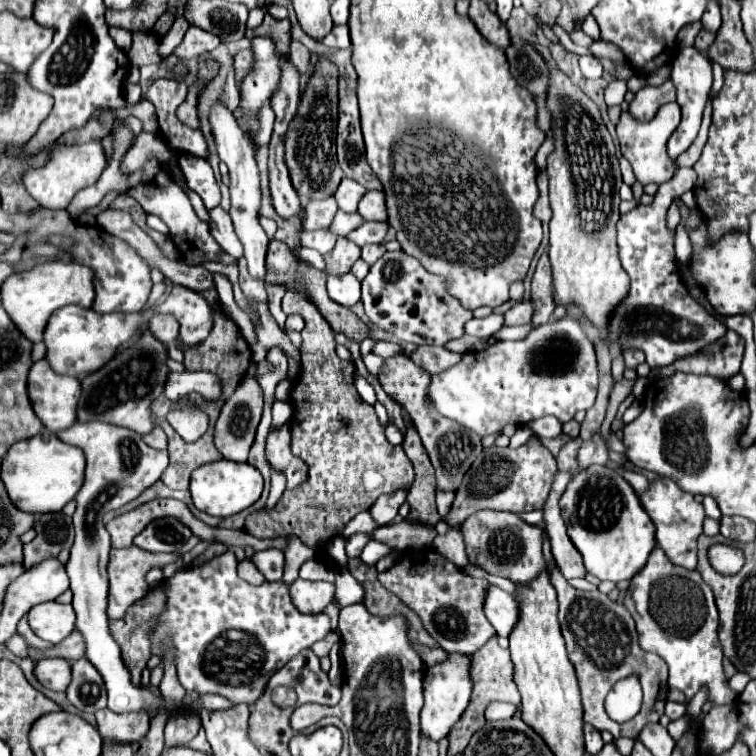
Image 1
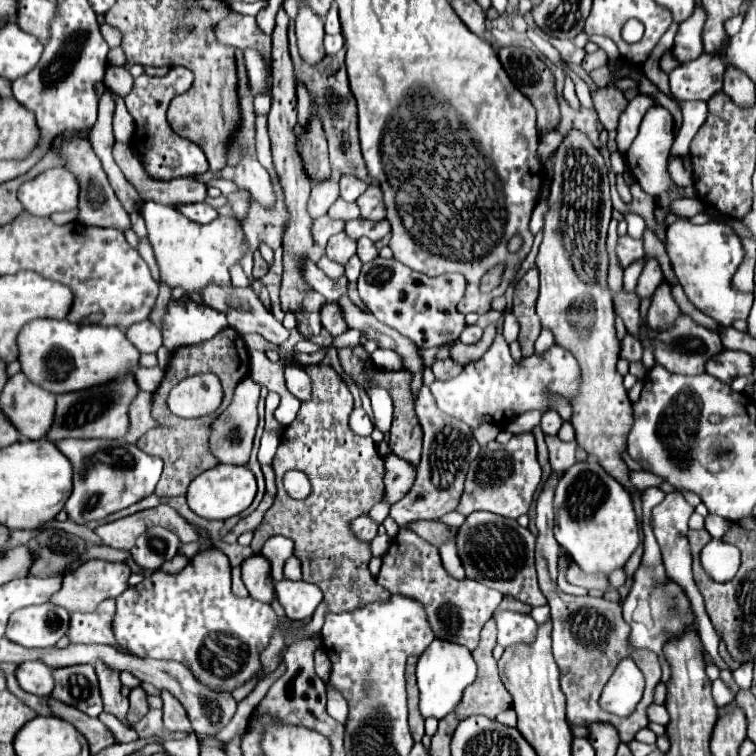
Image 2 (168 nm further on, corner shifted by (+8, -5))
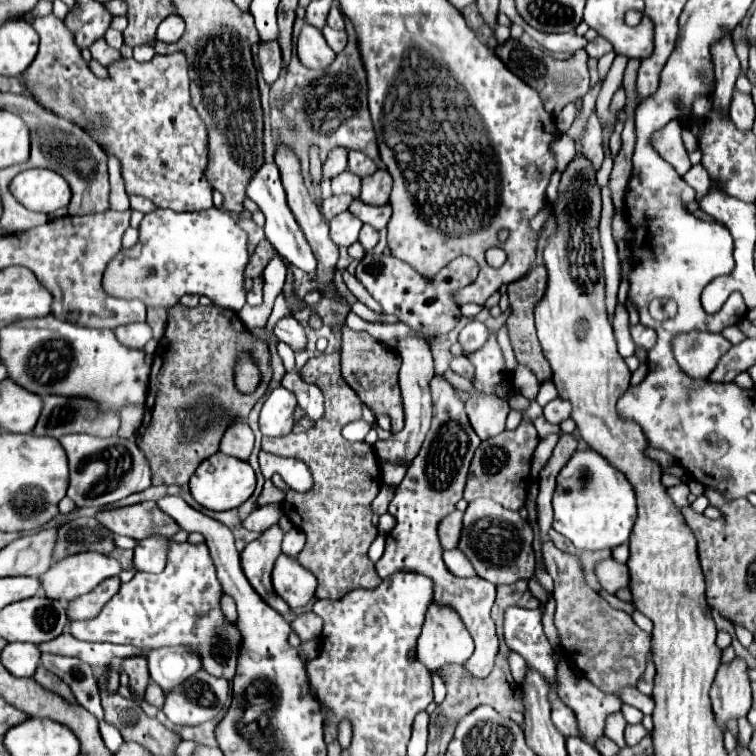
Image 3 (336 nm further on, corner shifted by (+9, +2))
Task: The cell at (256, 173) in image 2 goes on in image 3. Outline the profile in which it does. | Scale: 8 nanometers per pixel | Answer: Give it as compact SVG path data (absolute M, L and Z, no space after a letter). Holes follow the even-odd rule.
M264 163L256 175L248 181L246 187L246 195L260 207L260 211L266 215L266 239L272 243L272 247L278 251L278 255L282 255L288 263L300 267L306 273L314 273L316 271L316 257L304 237L304 233L298 229L298 223L286 203L286 193L280 181L280 173L276 169L274 163Z

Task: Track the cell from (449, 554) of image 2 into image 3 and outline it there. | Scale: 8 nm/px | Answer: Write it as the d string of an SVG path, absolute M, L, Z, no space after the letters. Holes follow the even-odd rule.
M460 549L444 551L444 563L450 569L450 573L454 573L456 577L474 577L476 575L476 571L472 569L472 563L464 557L464 553L460 553Z

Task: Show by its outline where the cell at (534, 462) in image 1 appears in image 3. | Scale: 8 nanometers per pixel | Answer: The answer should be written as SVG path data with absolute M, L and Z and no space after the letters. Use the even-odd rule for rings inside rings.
M522 419L522 423L514 431L504 431L492 439L482 441L474 453L474 459L468 471L464 499L474 501L480 497L488 497L512 511L518 511L520 507L524 507L526 493L528 493L528 479L530 479L530 459L538 443L540 443L540 437L534 425L526 419Z

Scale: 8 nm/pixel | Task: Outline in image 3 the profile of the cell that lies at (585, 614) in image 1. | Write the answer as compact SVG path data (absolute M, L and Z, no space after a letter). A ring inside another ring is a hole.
M562 435L558 445L554 447L552 457L542 467L538 475L538 525L540 525L540 545L542 545L542 563L548 571L548 575L554 579L554 625L558 629L560 639L560 655L572 663L576 671L582 671L582 675L602 689L608 695L620 697L622 687L636 687L640 677L644 675L646 661L652 657L652 635L644 633L628 613L618 611L610 607L608 601L604 601L594 589L590 589L580 573L578 559L562 553L554 547L548 531L552 529L552 495L554 485L560 469L568 463L568 459L576 451L576 439L572 435Z

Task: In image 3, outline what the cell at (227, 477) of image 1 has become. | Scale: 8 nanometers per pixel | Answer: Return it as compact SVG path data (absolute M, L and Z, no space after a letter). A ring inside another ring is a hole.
M220 451L214 453L212 457L204 459L190 479L192 497L202 507L206 507L210 511L228 511L228 509L240 507L254 493L254 487L256 487L254 469L246 461L236 459L236 457L228 457Z

